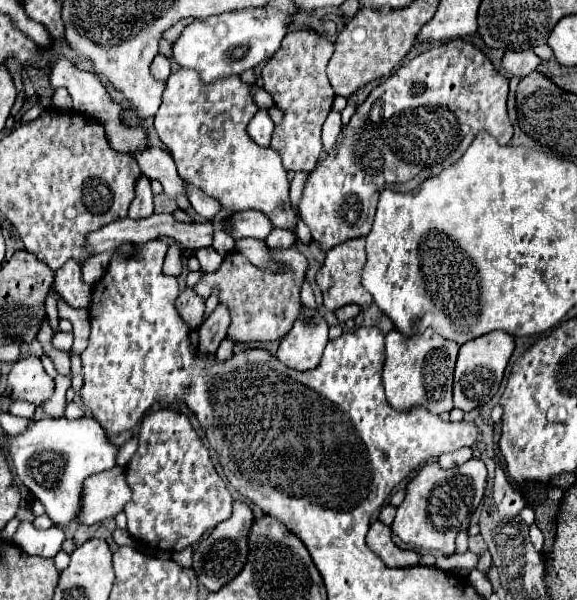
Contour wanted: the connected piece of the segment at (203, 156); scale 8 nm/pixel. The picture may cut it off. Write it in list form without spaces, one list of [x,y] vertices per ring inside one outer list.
[[[181,68],[167,78],[167,84],[163,90],[163,104],[161,104],[159,112],[155,114],[155,130],[161,138],[161,142],[169,148],[169,152],[175,160],[175,166],[177,166],[177,174],[185,182],[203,190],[207,196],[215,198],[225,208],[223,216],[217,216],[213,220],[215,236],[212,246],[224,257],[235,251],[235,242],[231,236],[221,230],[221,226],[218,224],[231,210],[239,212],[239,210],[255,208],[255,210],[261,210],[267,216],[271,216],[271,222],[275,224],[275,228],[285,228],[285,230],[295,228],[295,212],[289,204],[289,180],[287,180],[287,172],[281,164],[281,156],[271,147],[257,146],[247,136],[247,124],[255,116],[257,110],[259,110],[259,106],[253,100],[251,84],[245,84],[239,76],[219,80],[219,84],[199,84],[199,76],[195,76],[195,72]]]

